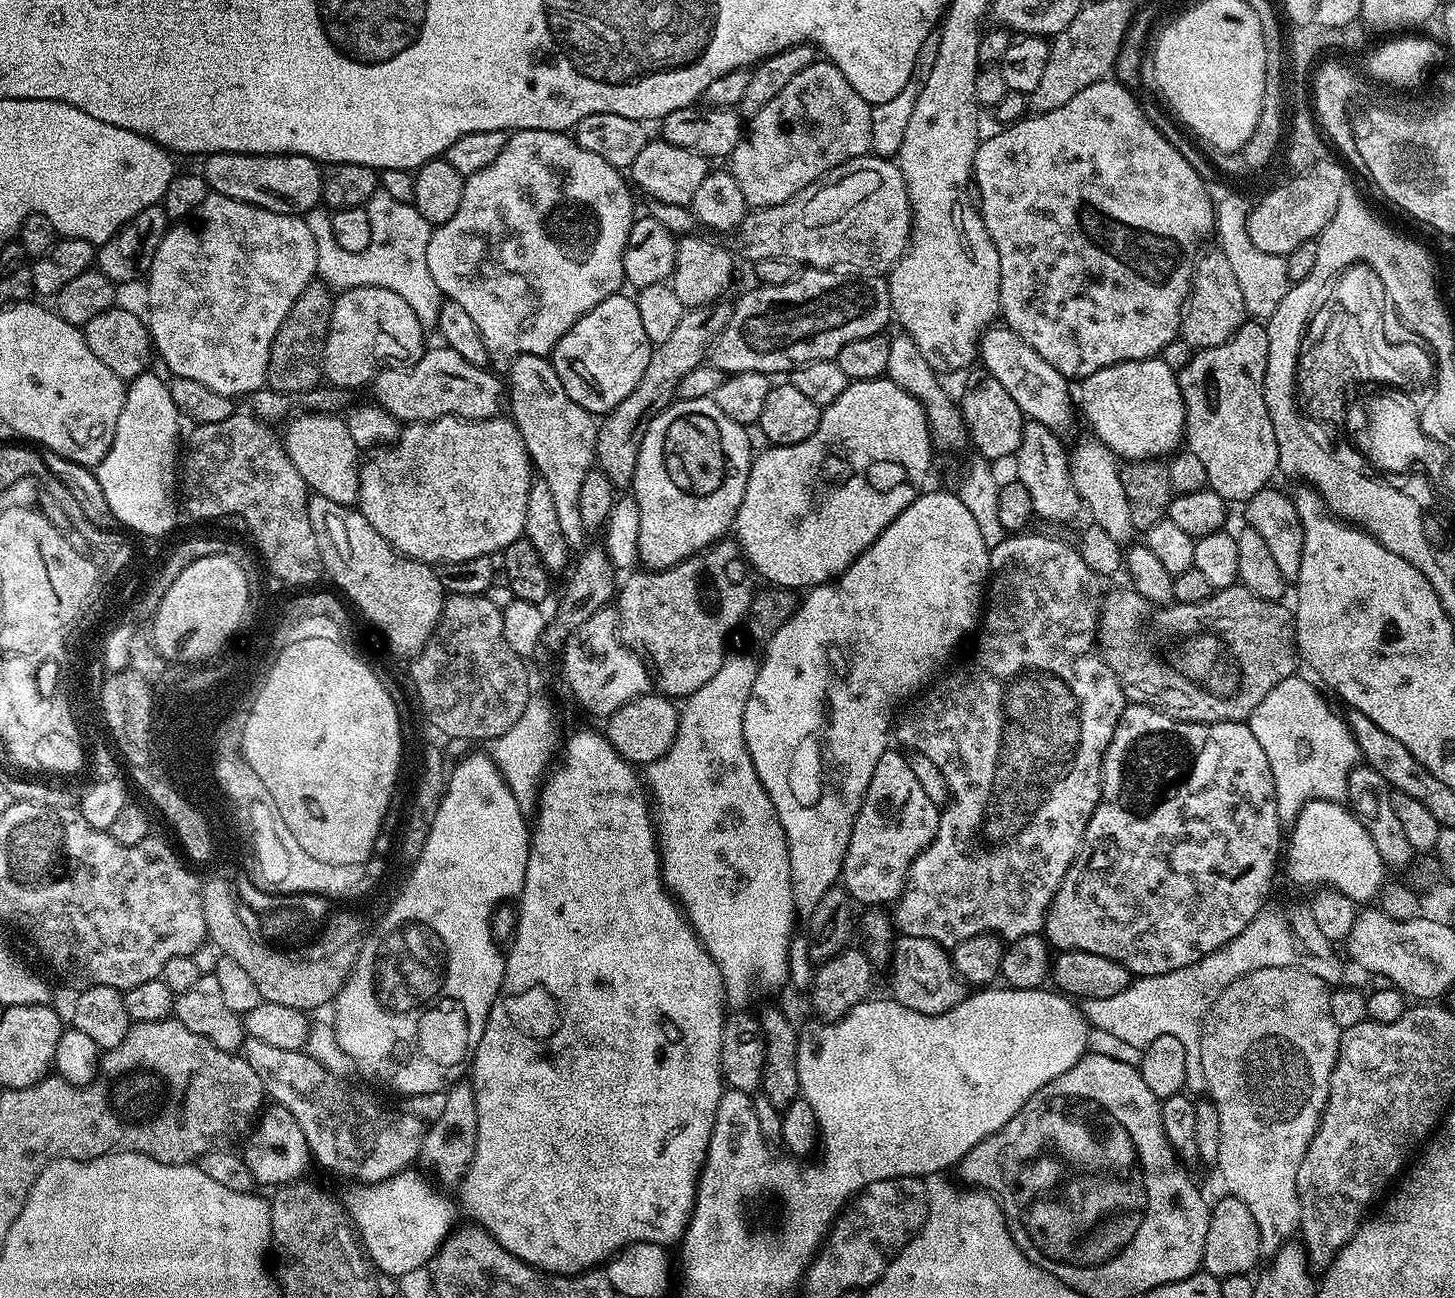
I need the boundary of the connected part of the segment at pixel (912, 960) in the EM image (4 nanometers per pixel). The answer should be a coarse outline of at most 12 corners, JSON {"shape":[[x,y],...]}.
{"shape":[[897,935],[891,999],[937,1016],[965,985],[930,938]]}

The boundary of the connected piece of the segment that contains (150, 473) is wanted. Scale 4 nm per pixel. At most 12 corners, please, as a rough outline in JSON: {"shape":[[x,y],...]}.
{"shape":[[130,380],[94,471],[117,525],[172,524],[182,417],[167,383]]}

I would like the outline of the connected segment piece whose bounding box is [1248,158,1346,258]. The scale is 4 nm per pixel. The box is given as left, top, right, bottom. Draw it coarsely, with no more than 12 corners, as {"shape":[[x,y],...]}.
{"shape":[[1332,158],[1265,191],[1250,242],[1287,258],[1345,199]]}

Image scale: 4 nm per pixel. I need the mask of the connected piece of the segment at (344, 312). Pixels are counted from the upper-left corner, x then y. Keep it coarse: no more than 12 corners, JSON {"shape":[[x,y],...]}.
{"shape":[[394,290],[332,302],[323,379],[345,390],[414,364],[426,330]]}

